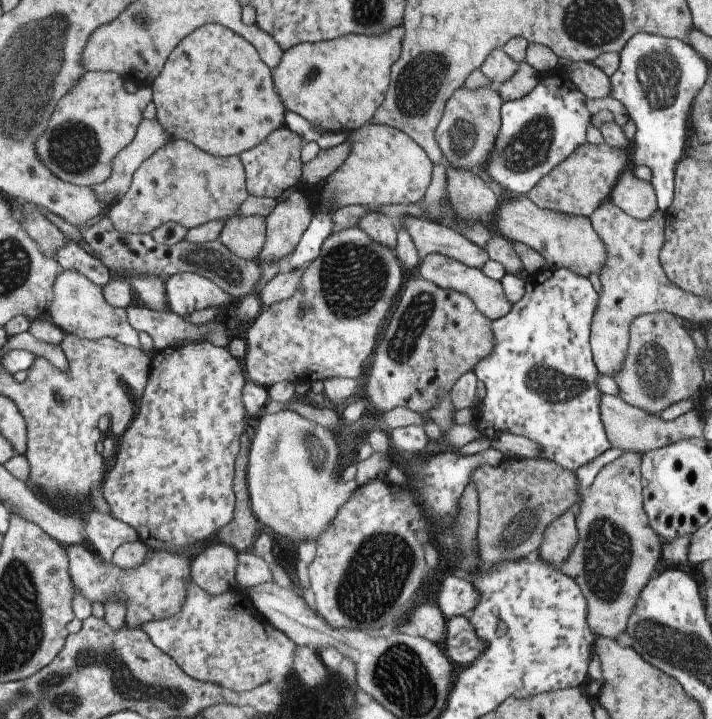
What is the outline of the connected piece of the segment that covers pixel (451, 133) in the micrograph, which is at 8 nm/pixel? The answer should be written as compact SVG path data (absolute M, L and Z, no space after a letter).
M462 86L454 91L454 94L446 101L442 118L435 130L435 139L445 163L484 178L485 165L500 132L503 101L495 86L474 90L468 90Z

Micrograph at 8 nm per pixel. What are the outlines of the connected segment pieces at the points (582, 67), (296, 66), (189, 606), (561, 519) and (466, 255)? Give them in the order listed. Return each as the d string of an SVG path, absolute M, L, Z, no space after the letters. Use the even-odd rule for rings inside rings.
M559 59L559 66L568 70L572 82L587 96L587 98L606 98L611 96L611 80L593 62L578 61L572 63Z
M398 25L382 34L345 34L340 38L315 43L300 43L283 51L281 61L271 70L273 83L286 110L299 114L321 131L336 133L359 129L373 120L374 113L385 99L390 84L391 66L401 55L404 25Z
M191 580L187 586L187 601L178 614L161 621L147 622L141 628L188 676L202 682L218 683L230 690L249 691L268 681L282 681L293 669L297 644L262 618L253 607L247 592L242 590L228 590L221 595L209 595Z
M574 504L544 529L538 558L557 569L576 544L578 538L578 529L575 523L577 510L578 505Z
M408 215L400 226L408 231L419 257L442 253L471 267L482 268L489 254L450 226Z

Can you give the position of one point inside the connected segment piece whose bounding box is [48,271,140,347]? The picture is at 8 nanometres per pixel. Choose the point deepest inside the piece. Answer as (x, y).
(78, 306)

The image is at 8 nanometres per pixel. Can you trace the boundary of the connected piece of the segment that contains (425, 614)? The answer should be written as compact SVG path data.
M420 605L408 615L408 621L416 626L416 634L444 648L447 639L447 619L436 605Z

